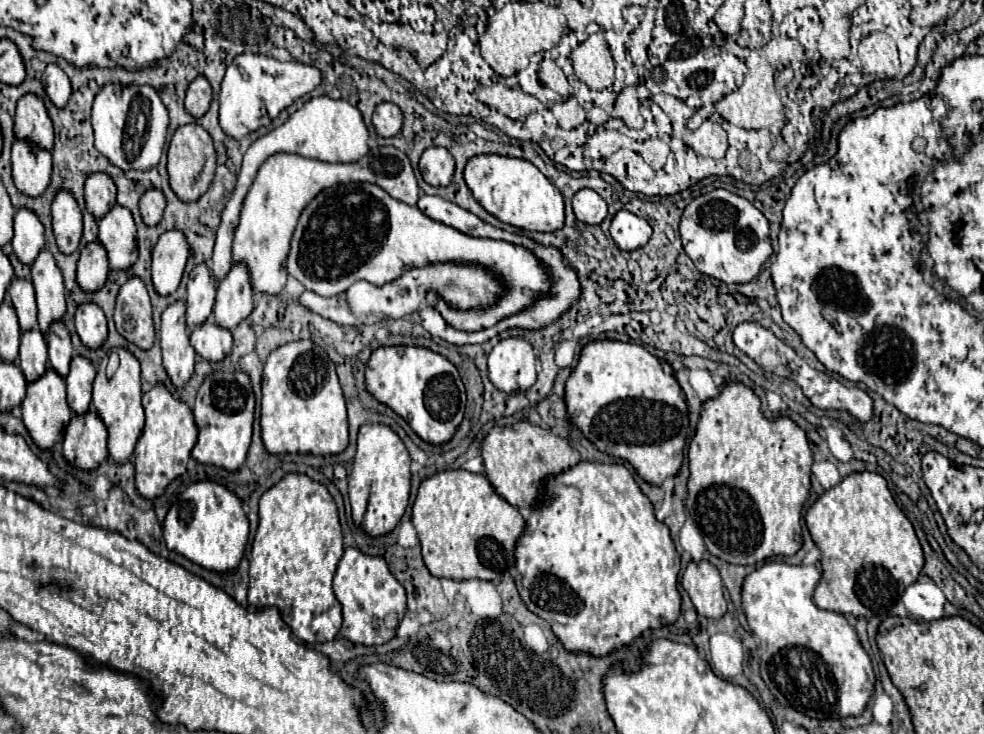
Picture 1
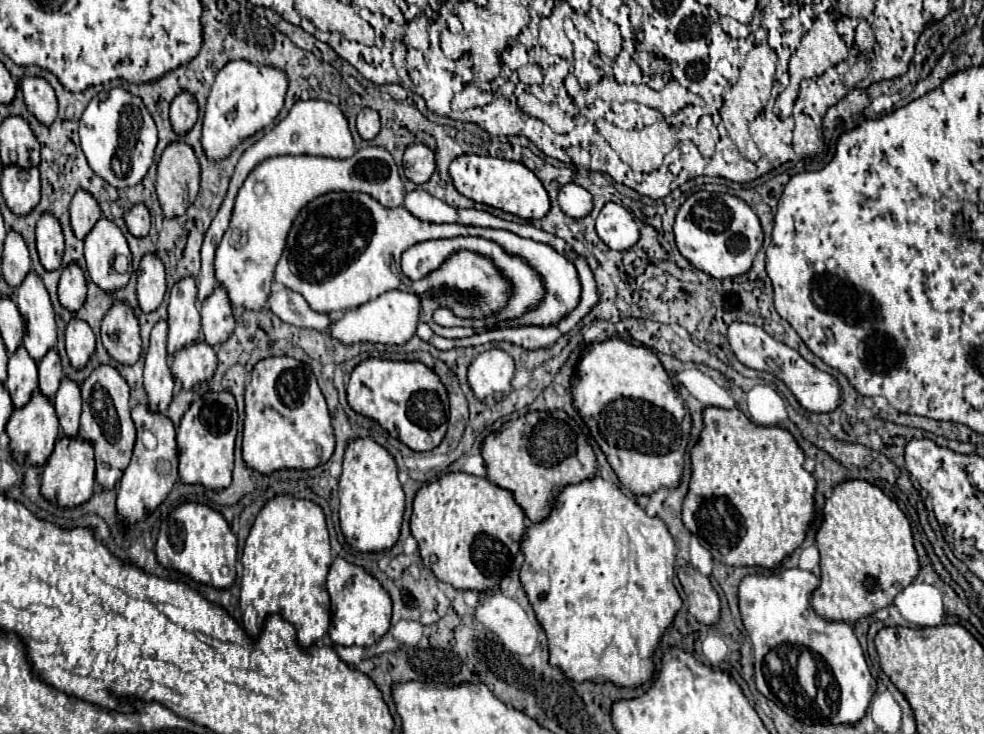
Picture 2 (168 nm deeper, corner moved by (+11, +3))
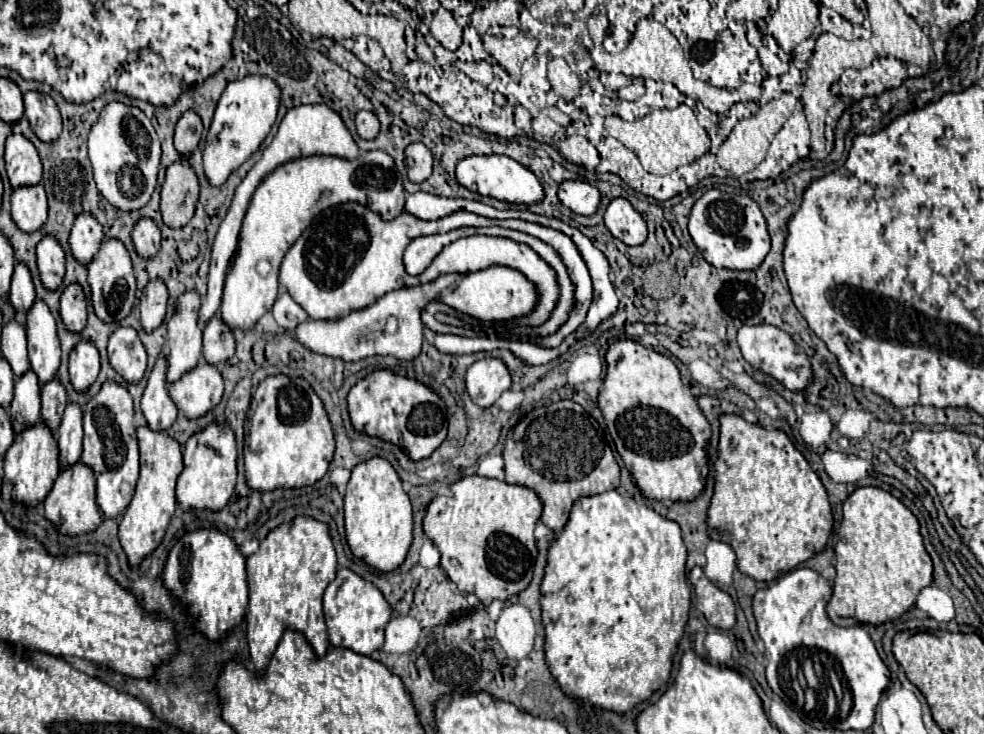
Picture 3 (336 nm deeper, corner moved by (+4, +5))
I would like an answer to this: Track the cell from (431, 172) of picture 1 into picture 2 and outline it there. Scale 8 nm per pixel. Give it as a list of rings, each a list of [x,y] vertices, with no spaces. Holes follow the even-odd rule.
[[[413,144],[403,154],[403,172],[407,180],[423,184],[435,172],[435,154],[425,144]]]

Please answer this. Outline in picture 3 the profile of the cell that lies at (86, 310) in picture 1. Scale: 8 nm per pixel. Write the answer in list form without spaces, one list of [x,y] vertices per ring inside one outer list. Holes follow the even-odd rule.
[[[80,340],[70,352],[70,380],[78,392],[84,392],[98,376],[100,356],[90,340]]]

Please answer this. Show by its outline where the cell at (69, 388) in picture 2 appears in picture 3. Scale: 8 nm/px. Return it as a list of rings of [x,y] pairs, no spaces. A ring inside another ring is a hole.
[[[68,402],[58,428],[60,466],[72,466],[82,456],[82,408],[76,402]]]

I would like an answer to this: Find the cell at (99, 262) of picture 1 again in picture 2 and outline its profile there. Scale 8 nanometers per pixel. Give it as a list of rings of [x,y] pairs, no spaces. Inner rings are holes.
[[[69,264],[59,280],[59,302],[63,308],[67,308],[69,312],[79,312],[83,302],[85,302],[85,294],[87,294],[87,284],[85,284],[85,276],[83,270],[75,264]]]

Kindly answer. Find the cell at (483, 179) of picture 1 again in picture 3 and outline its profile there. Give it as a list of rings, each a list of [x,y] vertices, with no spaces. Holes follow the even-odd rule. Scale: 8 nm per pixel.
[[[468,156],[458,162],[456,166],[456,180],[468,188],[470,192],[478,192],[480,196],[498,198],[510,204],[536,204],[544,200],[544,188],[540,180],[520,162],[508,158],[508,156]]]

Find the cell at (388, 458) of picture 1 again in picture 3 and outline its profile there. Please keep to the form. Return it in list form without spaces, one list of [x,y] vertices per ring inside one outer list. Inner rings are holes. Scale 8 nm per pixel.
[[[372,456],[352,468],[344,496],[344,516],[346,540],[354,556],[382,572],[390,572],[404,562],[412,544],[412,506],[398,472],[386,458]]]

